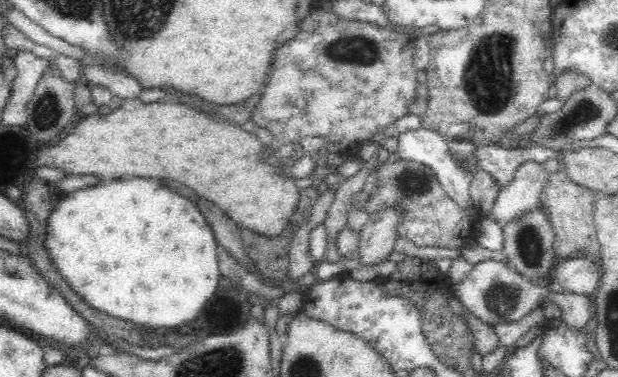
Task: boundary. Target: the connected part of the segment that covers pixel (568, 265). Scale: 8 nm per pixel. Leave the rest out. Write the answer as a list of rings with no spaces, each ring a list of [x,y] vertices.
[[[572,257],[559,260],[553,278],[566,292],[590,295],[599,286],[601,268],[586,258]]]

